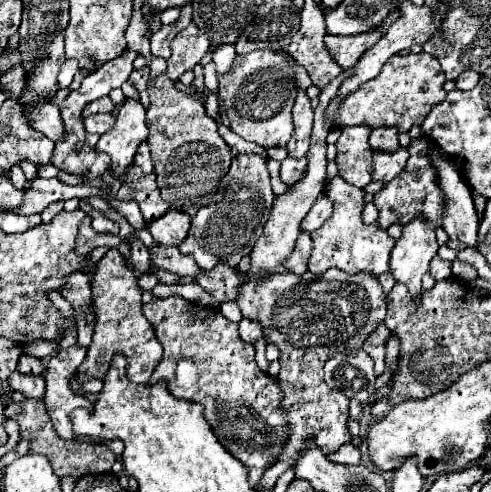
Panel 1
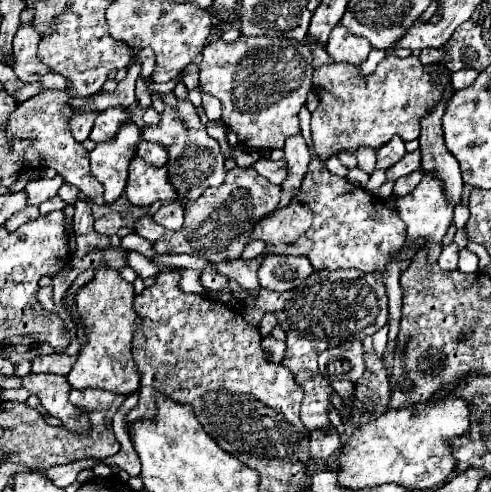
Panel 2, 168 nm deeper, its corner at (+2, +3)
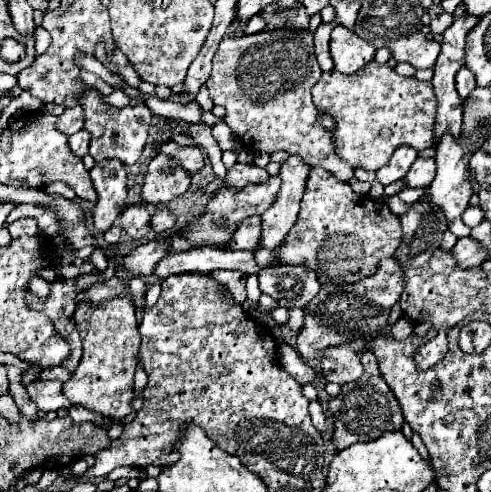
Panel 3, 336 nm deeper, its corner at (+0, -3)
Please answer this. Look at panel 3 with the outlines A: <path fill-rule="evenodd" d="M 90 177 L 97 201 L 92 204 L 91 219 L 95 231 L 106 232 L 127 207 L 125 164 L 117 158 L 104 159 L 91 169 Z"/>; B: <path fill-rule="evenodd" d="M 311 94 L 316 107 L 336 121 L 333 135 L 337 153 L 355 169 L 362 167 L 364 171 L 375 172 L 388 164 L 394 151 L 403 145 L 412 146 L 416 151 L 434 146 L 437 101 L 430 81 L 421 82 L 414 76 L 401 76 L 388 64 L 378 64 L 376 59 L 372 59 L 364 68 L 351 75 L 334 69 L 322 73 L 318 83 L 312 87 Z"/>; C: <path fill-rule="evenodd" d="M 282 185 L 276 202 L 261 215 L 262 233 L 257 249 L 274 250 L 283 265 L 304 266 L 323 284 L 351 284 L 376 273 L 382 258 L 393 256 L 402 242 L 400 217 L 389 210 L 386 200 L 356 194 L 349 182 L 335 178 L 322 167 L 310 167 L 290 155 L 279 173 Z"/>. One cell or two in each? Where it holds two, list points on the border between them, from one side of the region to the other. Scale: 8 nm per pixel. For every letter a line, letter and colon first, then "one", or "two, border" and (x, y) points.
A: one
B: one
C: two, border (311, 167), (306, 178), (306, 187), (300, 200), (296, 220), (282, 243), (274, 250)

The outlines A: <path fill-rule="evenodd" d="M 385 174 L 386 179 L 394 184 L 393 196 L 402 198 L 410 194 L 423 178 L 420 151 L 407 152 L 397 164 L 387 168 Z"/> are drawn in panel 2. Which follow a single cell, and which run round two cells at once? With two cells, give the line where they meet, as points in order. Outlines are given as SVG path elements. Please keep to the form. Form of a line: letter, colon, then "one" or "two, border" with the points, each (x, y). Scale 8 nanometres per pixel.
A: two, border (420, 171), (414, 170), (408, 174), (401, 175), (392, 182)

